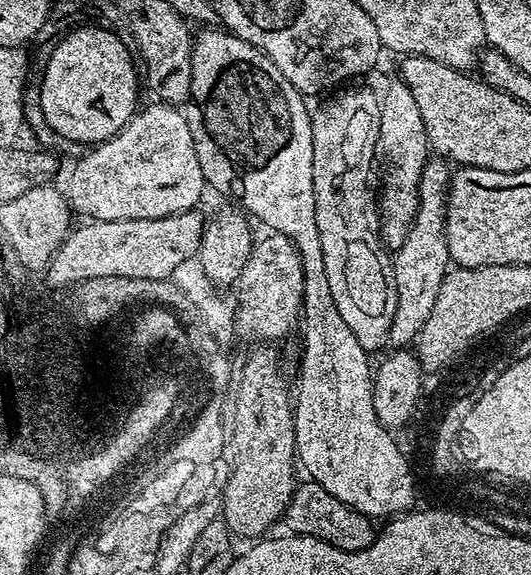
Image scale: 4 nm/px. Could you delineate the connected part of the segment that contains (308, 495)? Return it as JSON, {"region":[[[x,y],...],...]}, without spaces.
{"region":[[[312,481],[298,482],[285,510],[283,523],[289,526],[286,528],[292,534],[322,539],[324,543],[330,543],[332,547],[337,547],[341,551],[362,551],[371,546],[375,538],[374,520],[339,501],[339,497],[331,497],[331,493],[323,489],[323,485]]]}

